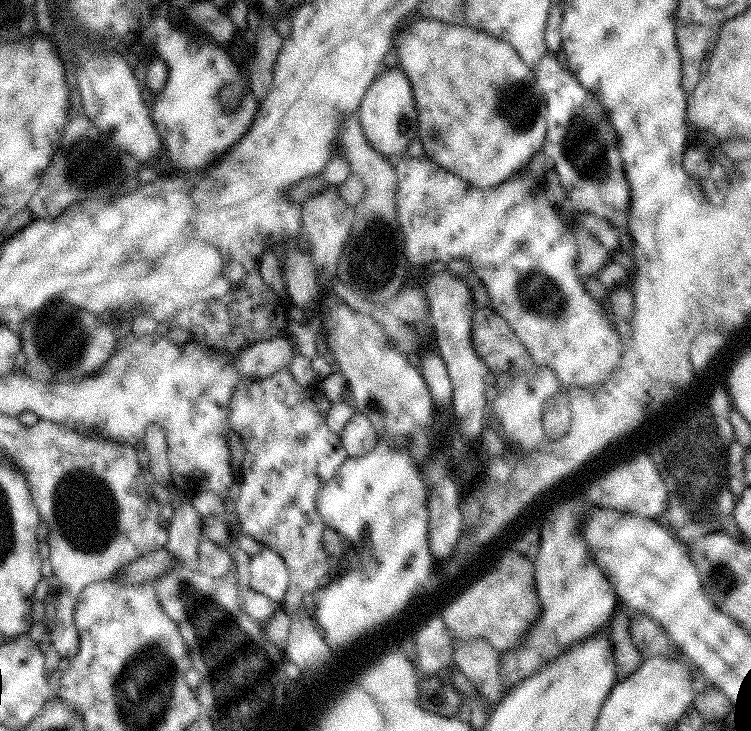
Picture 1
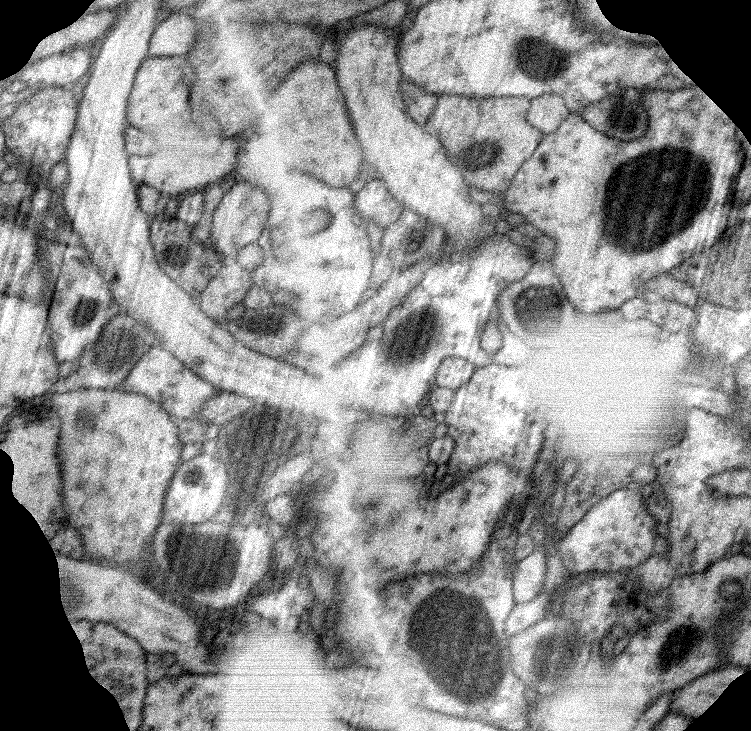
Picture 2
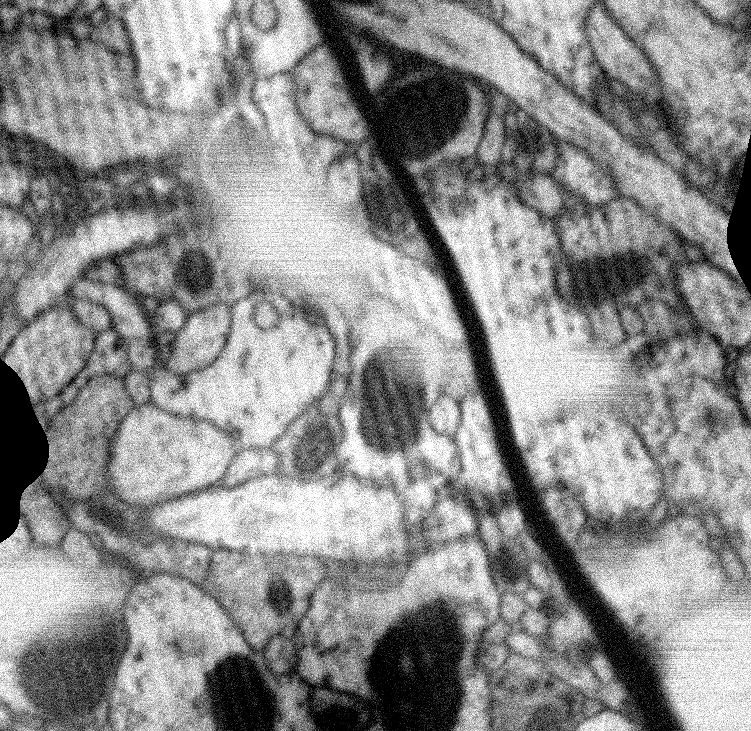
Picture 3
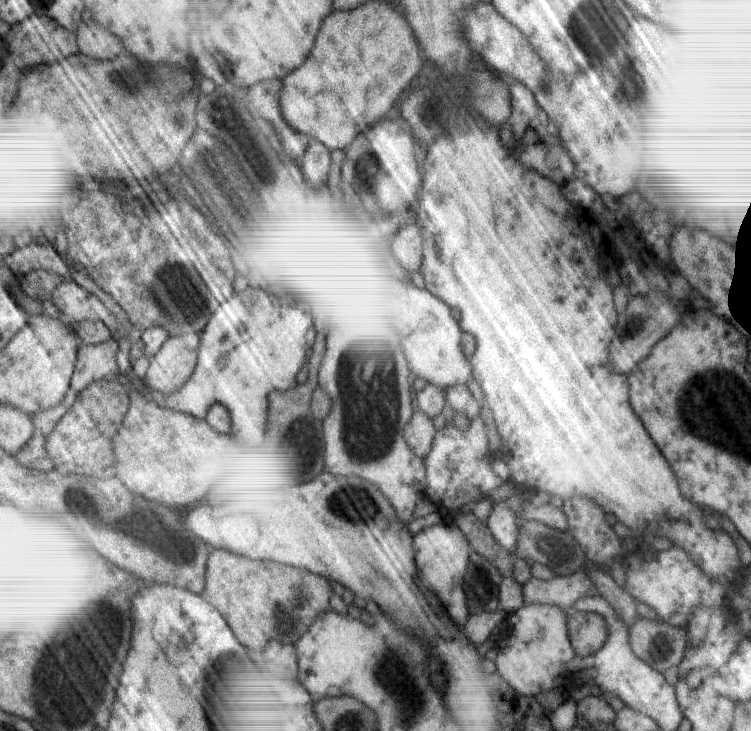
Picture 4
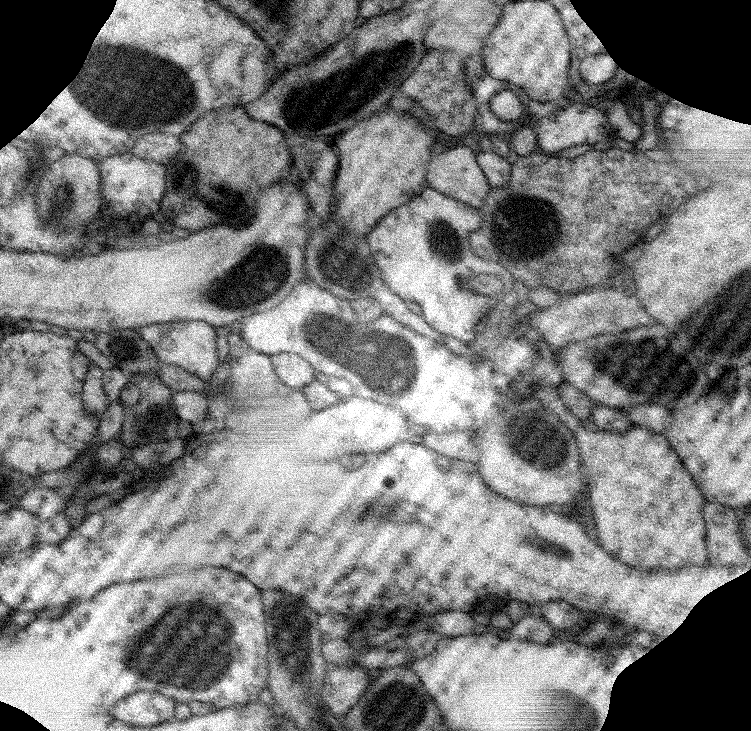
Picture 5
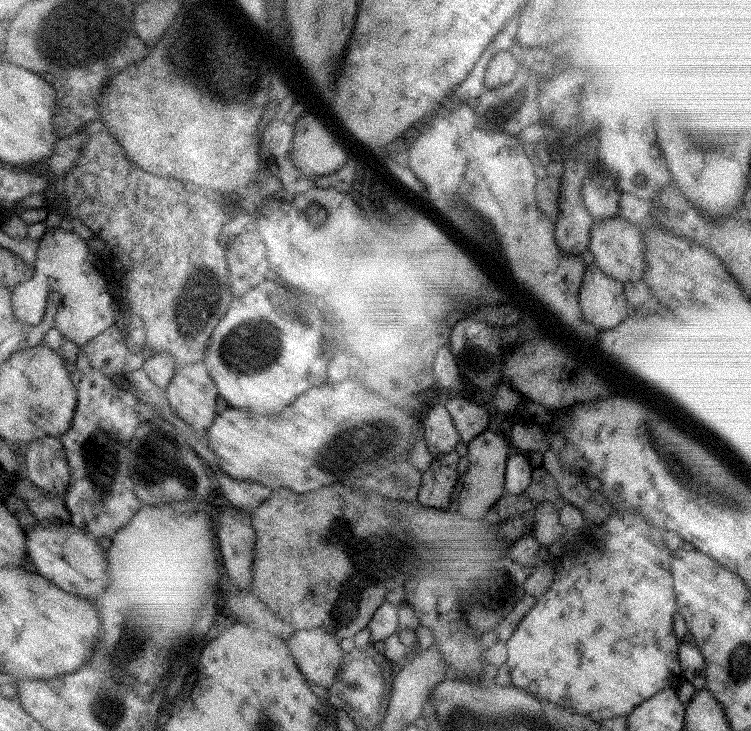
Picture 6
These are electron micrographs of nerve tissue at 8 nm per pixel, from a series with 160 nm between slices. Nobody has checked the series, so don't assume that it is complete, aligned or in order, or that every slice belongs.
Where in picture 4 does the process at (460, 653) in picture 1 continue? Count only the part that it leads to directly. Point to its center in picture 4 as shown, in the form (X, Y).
(283, 659)

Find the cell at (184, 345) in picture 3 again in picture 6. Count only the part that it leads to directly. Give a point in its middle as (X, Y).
(193, 394)

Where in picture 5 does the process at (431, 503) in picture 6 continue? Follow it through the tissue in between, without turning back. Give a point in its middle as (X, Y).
(252, 379)

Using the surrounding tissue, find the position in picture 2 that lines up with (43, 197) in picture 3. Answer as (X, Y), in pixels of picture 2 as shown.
(32, 176)

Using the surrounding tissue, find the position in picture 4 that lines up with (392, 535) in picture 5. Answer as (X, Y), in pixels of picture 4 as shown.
(517, 270)

